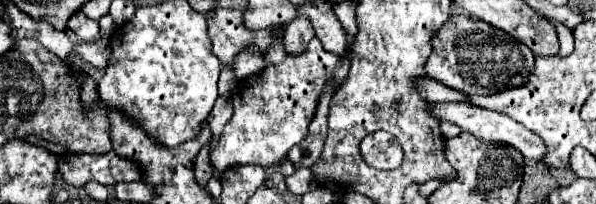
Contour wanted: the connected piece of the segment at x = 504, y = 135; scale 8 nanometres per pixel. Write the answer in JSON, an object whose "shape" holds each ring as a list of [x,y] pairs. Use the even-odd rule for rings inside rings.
{"shape":[[[436,103],[432,113],[440,119],[440,121],[452,121],[456,125],[460,125],[464,131],[470,131],[472,135],[476,135],[480,141],[484,143],[508,143],[514,145],[526,159],[534,159],[534,161],[542,161],[542,157],[546,155],[546,145],[542,145],[542,139],[536,133],[530,133],[530,129],[526,129],[524,125],[520,125],[518,121],[490,111],[490,109],[482,109],[470,103]]]}

